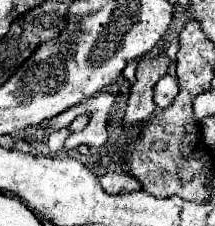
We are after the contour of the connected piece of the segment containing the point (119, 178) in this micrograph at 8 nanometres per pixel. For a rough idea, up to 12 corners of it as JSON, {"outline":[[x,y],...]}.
{"outline":[[128,174],[100,178],[108,194],[140,190],[140,182]]}

